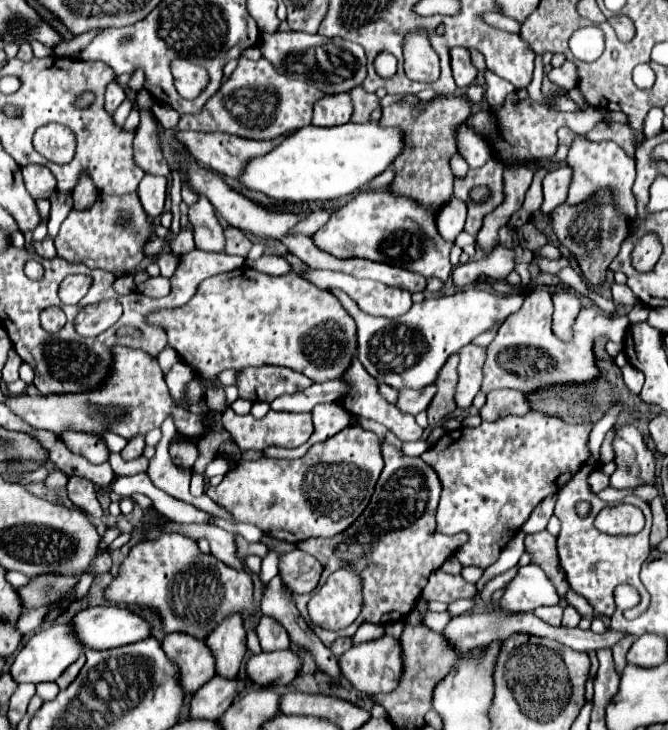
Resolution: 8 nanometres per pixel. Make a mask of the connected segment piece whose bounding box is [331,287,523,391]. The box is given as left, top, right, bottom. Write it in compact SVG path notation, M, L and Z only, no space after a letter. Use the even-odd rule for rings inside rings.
M465 289L453 295L443 295L437 299L425 299L421 303L413 303L413 307L395 319L381 319L365 315L357 309L357 305L343 293L333 291L347 311L353 315L357 323L357 339L359 339L359 361L377 381L391 385L393 389L423 389L431 385L437 377L437 371L443 367L445 359L451 353L457 353L461 347L469 345L477 335L503 325L503 321L515 313L521 303L521 293L493 293L485 289ZM411 353L415 363L411 365Z

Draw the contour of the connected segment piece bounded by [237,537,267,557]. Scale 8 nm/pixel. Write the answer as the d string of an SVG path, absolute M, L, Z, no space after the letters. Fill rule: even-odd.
M237 537L237 547L241 547L239 555L243 555L243 551L247 551L249 555L251 555L251 553L253 553L253 555L259 555L259 557L267 555L267 547L265 547L263 543L247 543L243 537Z

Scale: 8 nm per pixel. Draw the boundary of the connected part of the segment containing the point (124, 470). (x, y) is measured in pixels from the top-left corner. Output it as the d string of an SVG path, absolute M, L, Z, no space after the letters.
M109 453L109 463L115 473L119 475L133 475L147 469L147 459L135 459L135 461L123 461L119 453Z

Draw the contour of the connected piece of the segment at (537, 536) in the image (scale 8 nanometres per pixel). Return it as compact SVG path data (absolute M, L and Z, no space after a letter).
M539 531L539 533L531 533L525 537L525 551L531 555L531 563L539 565L549 581L555 585L557 593L561 597L565 597L569 583L565 581L565 575L557 563L557 551L555 551L555 537L549 535L547 531Z

